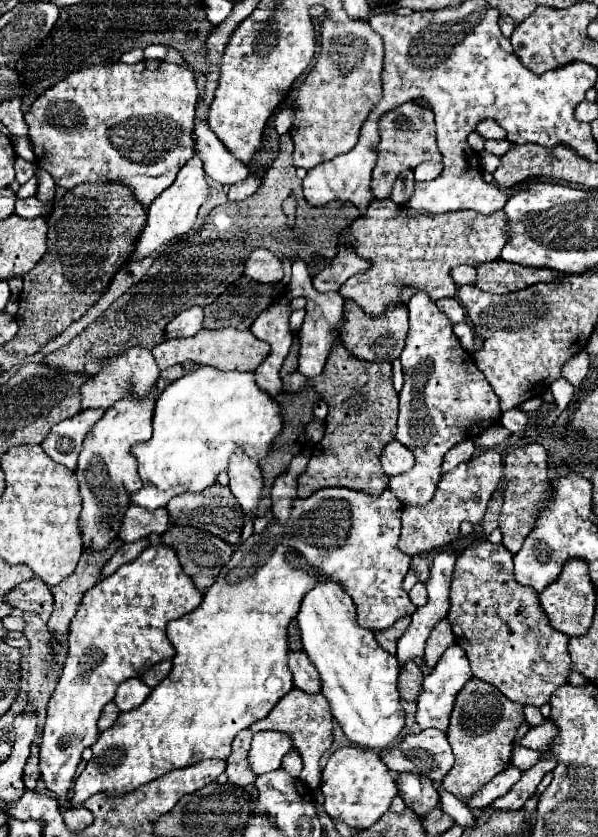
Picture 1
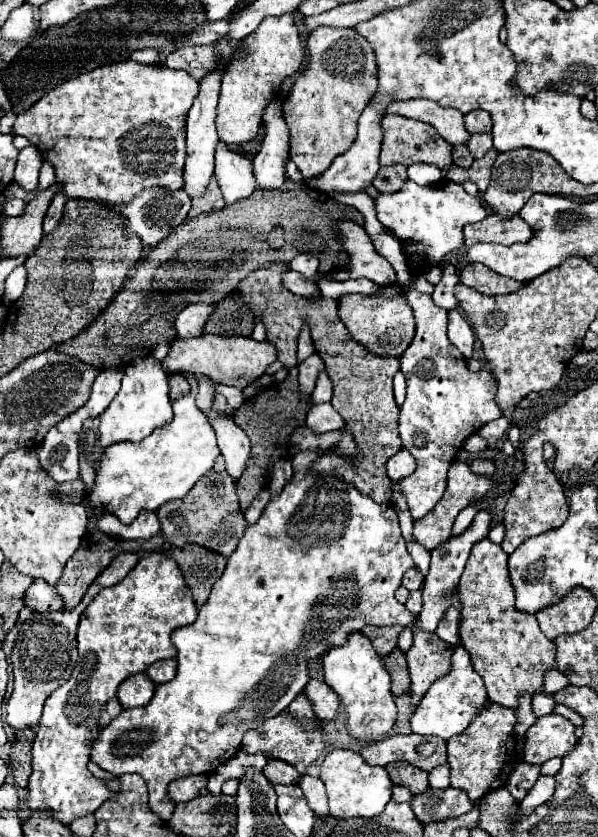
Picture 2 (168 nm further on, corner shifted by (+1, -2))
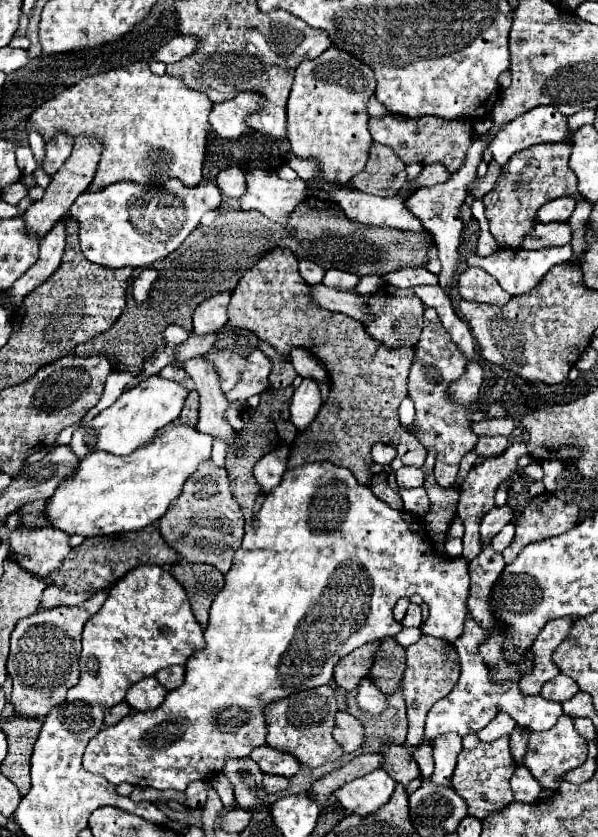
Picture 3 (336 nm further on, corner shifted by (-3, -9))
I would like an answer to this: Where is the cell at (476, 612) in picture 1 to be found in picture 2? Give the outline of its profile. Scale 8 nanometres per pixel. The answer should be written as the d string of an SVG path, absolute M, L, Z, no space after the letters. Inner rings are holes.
M488 538L472 546L456 590L460 598L460 642L472 656L474 670L482 676L488 698L516 708L520 694L544 692L544 672L556 666L556 644L546 638L532 614L516 610L514 586L508 572L508 554Z

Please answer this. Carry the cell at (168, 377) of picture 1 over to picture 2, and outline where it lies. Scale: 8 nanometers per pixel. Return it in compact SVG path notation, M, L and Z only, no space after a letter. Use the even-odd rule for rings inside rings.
M170 374L168 376L168 384L170 384L170 398L172 400L176 400L182 394L186 394L186 390L190 388L188 380L182 374Z

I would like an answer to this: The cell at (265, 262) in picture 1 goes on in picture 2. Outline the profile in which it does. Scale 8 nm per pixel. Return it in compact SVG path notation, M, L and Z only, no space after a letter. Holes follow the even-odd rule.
M286 270L286 272L282 272L282 284L290 290L290 292L294 292L294 294L298 294L298 296L304 296L304 298L308 298L308 296L312 296L314 292L316 292L316 280L312 278L312 280L306 280L306 278L302 278L298 272L294 272L294 270Z

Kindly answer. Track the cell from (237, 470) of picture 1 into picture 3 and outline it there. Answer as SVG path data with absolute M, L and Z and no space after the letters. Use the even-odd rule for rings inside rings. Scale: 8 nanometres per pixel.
M200 355L186 361L184 371L196 383L200 393L200 419L196 425L198 431L224 439L228 445L238 445L238 433L224 419L224 411L230 403L220 389L220 379L214 365L204 355Z

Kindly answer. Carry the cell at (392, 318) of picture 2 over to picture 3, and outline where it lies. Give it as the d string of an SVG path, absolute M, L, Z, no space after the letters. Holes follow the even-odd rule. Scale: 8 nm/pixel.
M382 285L374 295L368 297L368 305L370 309L374 309L374 321L370 325L364 325L366 331L382 341L388 347L414 347L420 331L422 331L422 315L424 315L424 305L422 301L416 297L414 289L400 289L400 287L392 287L392 285Z

